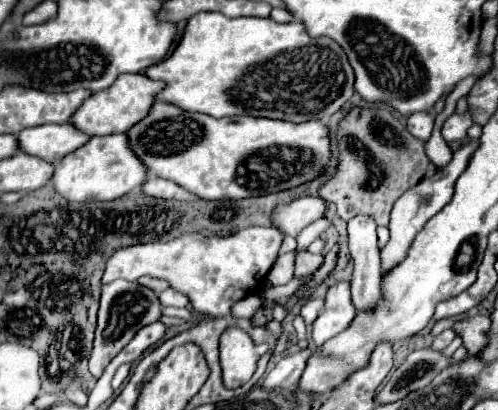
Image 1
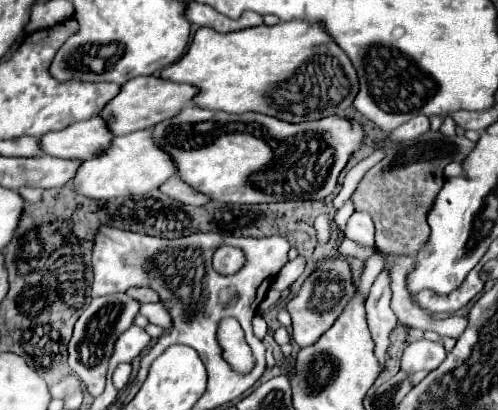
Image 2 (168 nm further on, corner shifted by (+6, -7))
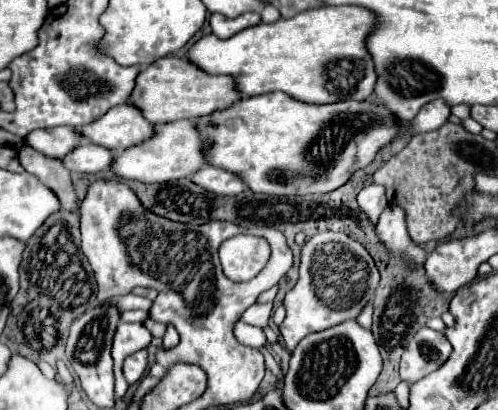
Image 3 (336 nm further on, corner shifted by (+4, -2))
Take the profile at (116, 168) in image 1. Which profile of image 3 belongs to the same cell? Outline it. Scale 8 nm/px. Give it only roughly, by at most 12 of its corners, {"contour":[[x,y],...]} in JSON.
{"contour":[[192,120],[158,124],[124,150],[114,176],[188,178],[206,164]]}

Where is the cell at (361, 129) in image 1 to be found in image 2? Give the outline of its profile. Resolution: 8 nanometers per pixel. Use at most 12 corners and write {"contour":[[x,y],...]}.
{"contour":[[426,131],[394,143],[352,195],[382,251],[416,255],[418,227],[476,143]]}

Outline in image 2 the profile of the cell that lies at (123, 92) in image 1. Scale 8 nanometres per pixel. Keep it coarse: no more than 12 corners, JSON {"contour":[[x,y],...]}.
{"contour":[[130,79],[100,115],[114,135],[172,119],[198,89]]}

